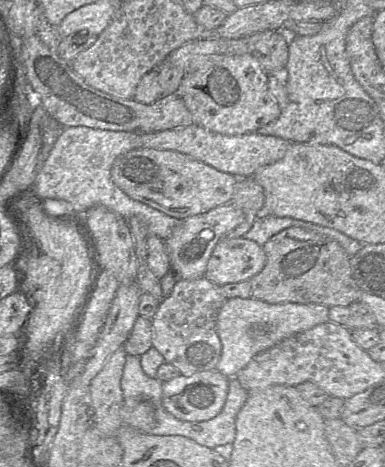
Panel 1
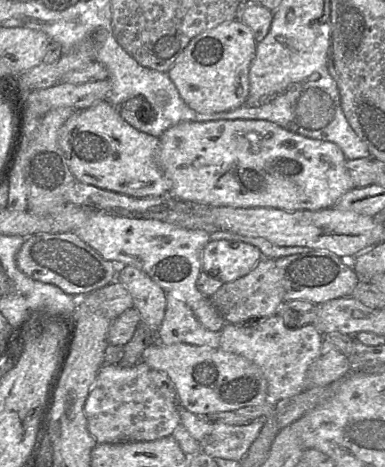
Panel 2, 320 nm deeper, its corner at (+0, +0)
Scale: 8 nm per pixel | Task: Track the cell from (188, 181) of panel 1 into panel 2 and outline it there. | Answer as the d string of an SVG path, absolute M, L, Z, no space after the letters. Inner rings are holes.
M108 101L76 110L59 131L59 145L77 181L137 198L169 195L170 182L157 161L159 138L133 128Z

